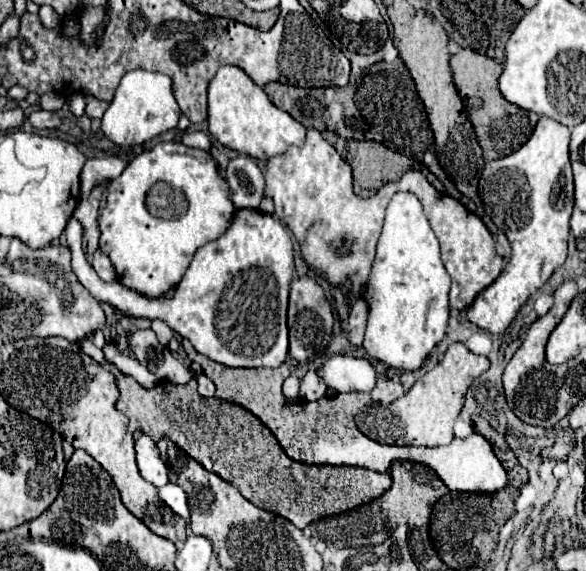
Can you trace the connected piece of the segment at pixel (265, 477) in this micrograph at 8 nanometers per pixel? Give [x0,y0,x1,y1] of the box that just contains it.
[117,375,391,529]

